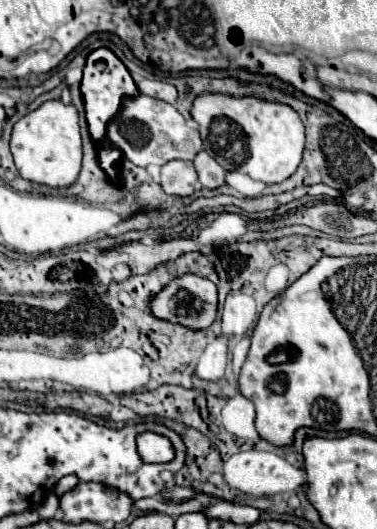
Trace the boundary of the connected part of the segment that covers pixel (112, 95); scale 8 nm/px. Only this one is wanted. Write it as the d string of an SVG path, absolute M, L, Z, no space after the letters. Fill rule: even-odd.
M99 48L95 52L91 52L87 56L87 64L85 64L85 72L83 72L83 80L81 80L81 94L85 100L85 110L87 110L87 123L93 144L99 152L99 164L103 168L103 172L107 174L107 178L113 184L121 184L121 176L119 176L119 164L123 158L123 152L119 148L115 148L109 140L107 140L107 124L111 120L115 120L115 116L121 112L123 108L123 100L125 98L135 98L139 96L139 90L129 74L129 70L125 68L125 64L107 48Z

